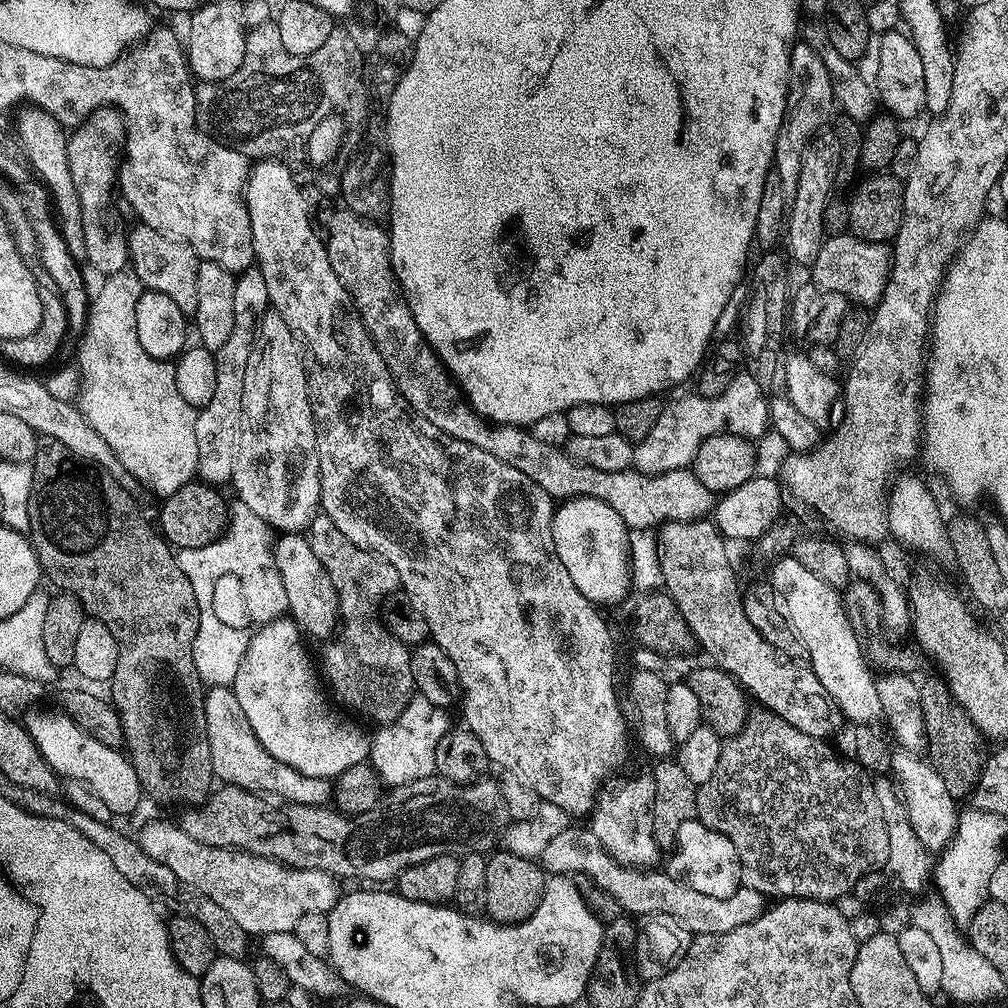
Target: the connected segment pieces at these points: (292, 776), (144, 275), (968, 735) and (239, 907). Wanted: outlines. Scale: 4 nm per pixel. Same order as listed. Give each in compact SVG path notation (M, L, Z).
M209 687L204 697L204 713L212 775L217 781L233 788L244 788L247 792L271 794L294 804L329 803L334 792L333 781L326 776L302 774L268 752L254 734L250 722L246 722L246 714L242 714L242 706L238 706L238 698L231 687Z
M136 226L128 232L128 255L131 271L142 281L145 289L164 291L174 298L184 313L195 313L198 306L198 266L196 251L183 240L163 236L158 230Z
M943 678L923 681L920 684L922 698L922 718L926 722L926 756L937 774L946 782L946 790L957 798L971 797L976 783L984 769L986 739L966 710L952 697L948 684Z
M152 820L138 833L138 839L142 850L146 850L154 862L162 862L162 866L167 866L174 873L174 878L184 883L185 888L210 898L210 902L218 902L218 906L222 906L222 910L226 910L226 914L230 914L230 918L234 918L234 922L238 922L244 932L256 938L262 938L266 934L291 932L298 926L298 918L302 918L302 914L327 914L342 895L342 889L336 885L339 884L337 877L331 872L313 868L290 868L269 856L254 856L239 848L206 846L206 842L194 842L194 838L186 835L176 822L167 824L164 820Z

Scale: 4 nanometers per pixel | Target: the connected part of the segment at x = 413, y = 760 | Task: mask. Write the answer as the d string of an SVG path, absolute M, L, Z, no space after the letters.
M416 694L408 701L406 710L402 710L402 714L398 714L394 722L375 729L377 732L372 736L370 763L385 785L403 785L405 782L437 775L436 751L438 742L442 742L442 734L449 730L448 715L445 709L430 702L430 698Z

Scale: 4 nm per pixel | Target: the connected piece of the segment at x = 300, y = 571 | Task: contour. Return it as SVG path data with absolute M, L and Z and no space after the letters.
M281 535L274 551L276 565L280 567L282 574L282 586L286 586L288 612L309 637L317 636L318 639L327 641L335 628L337 631L338 621L341 619L340 602L334 582L330 582L330 574L326 574L322 562L318 562L318 554L314 554L303 535Z

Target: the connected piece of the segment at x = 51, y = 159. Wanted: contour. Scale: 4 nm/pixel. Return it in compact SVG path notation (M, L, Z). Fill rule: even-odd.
M25 105L17 111L17 114L16 128L14 127L16 137L31 167L35 171L37 169L45 178L43 178L44 185L52 197L56 209L56 222L68 252L77 263L85 263L88 257L85 224L82 218L81 198L78 197L77 187L74 186L74 178L70 175L67 131L64 132L60 126L59 117L53 116L37 105Z

